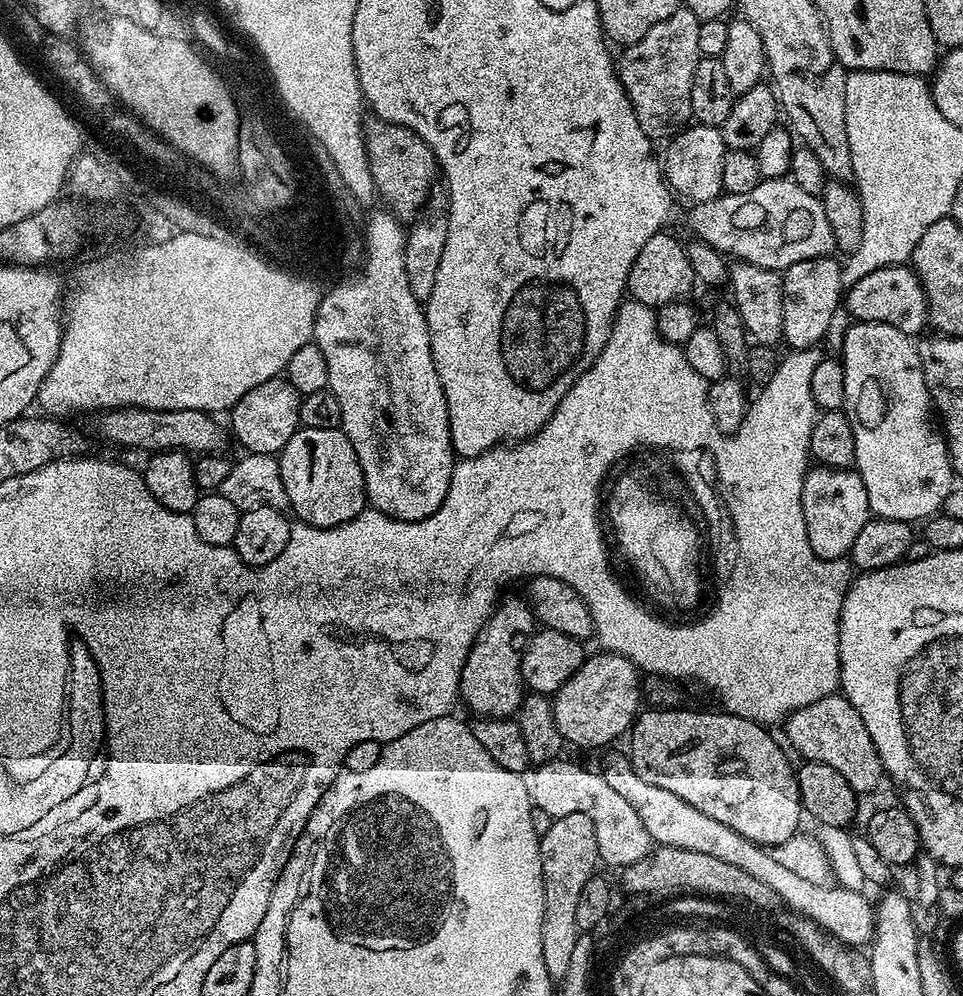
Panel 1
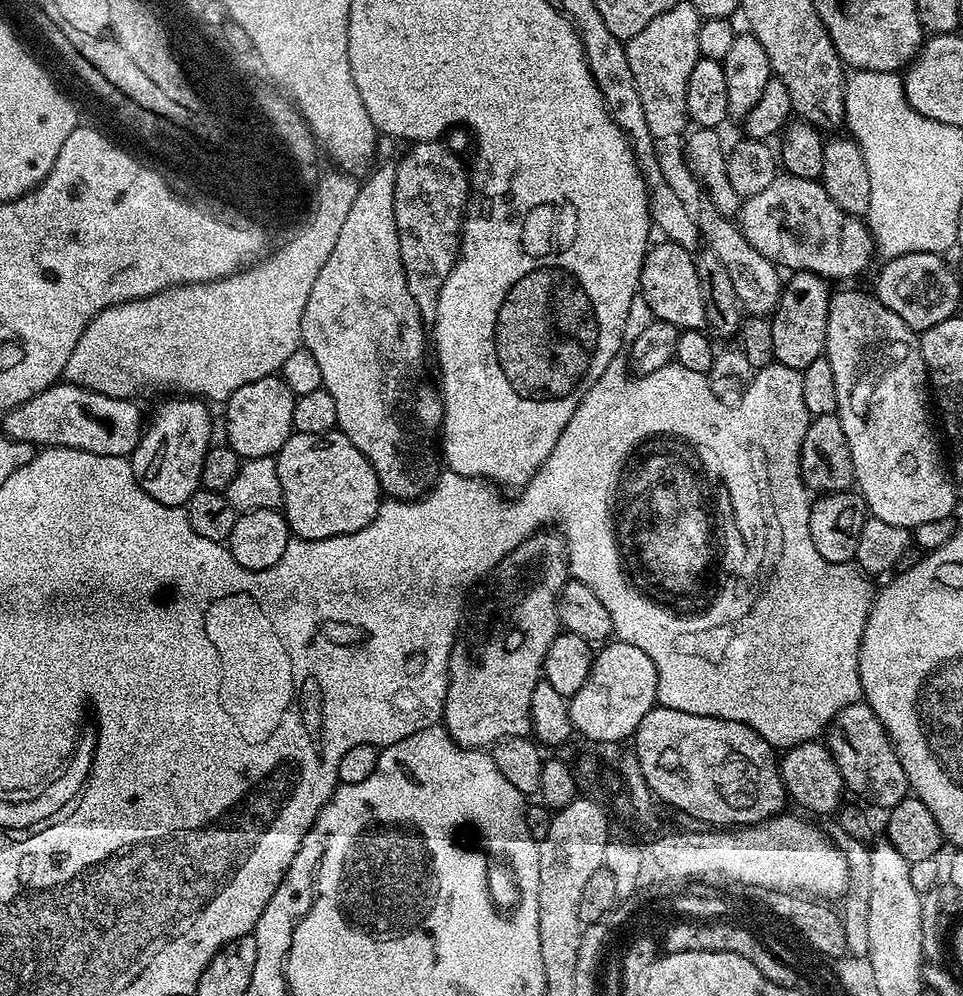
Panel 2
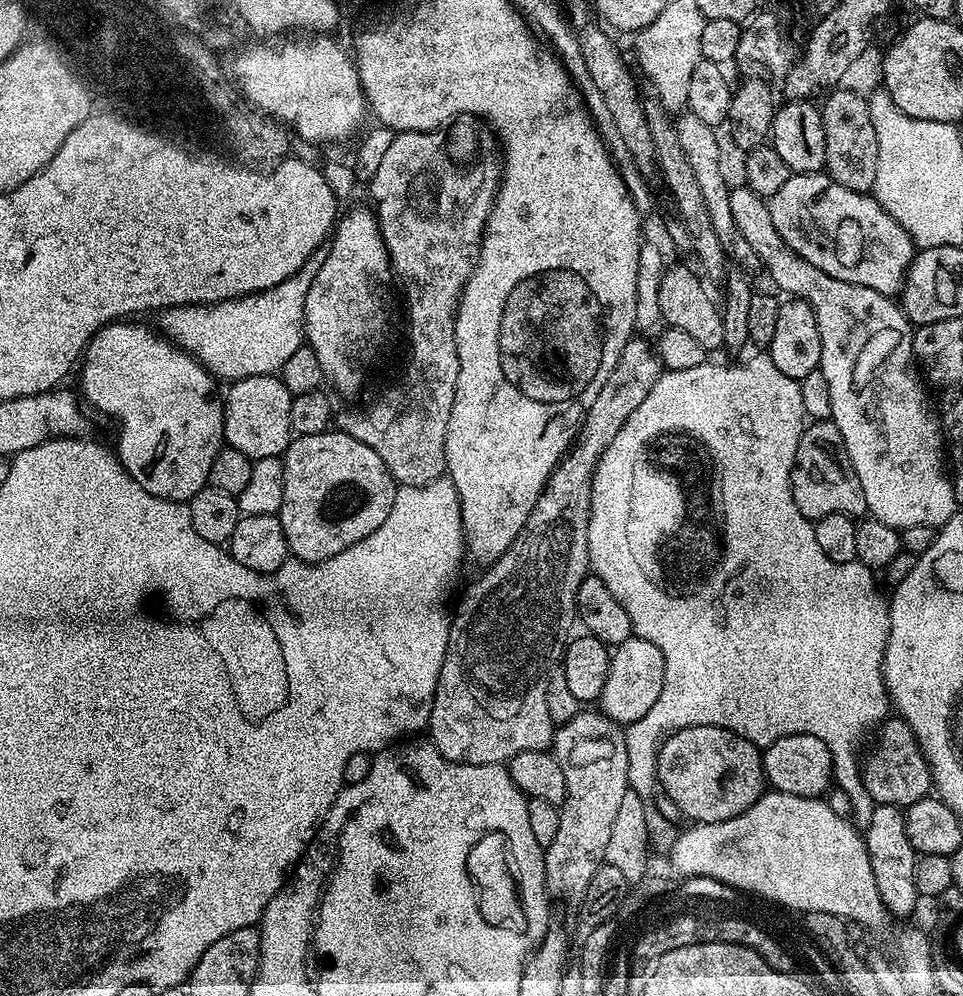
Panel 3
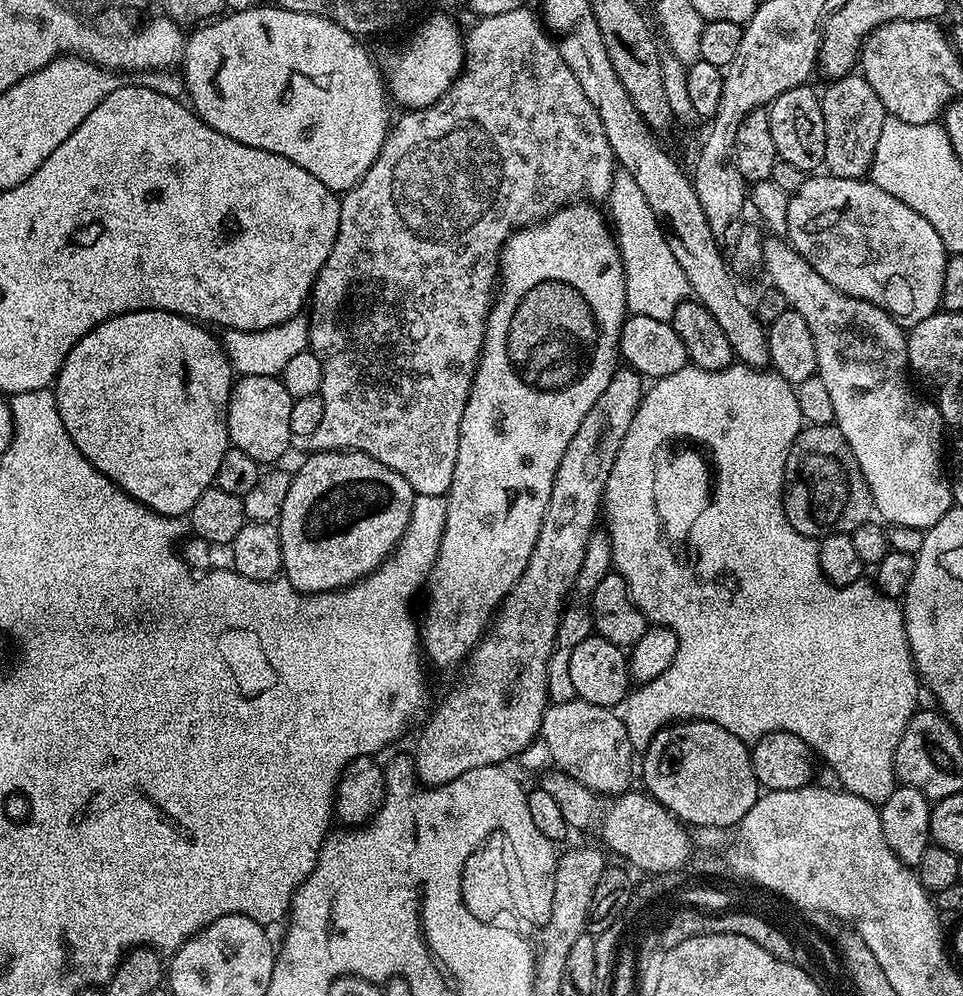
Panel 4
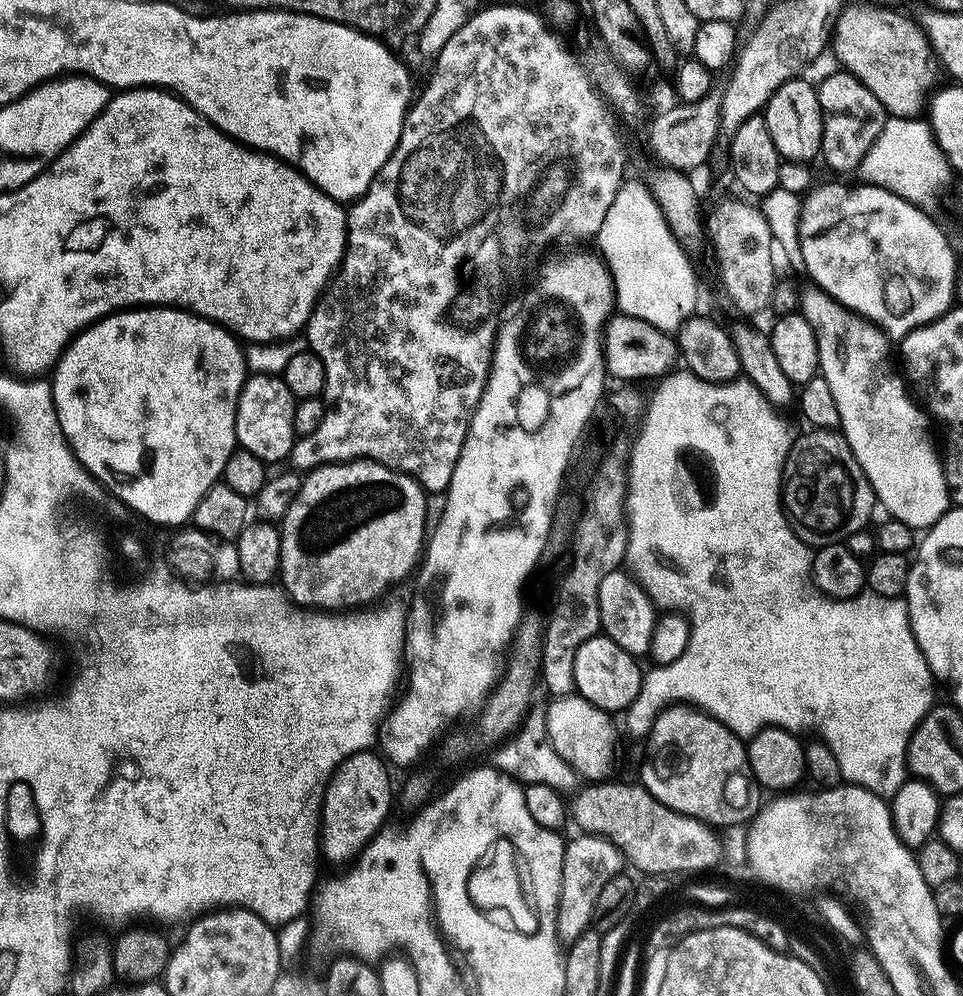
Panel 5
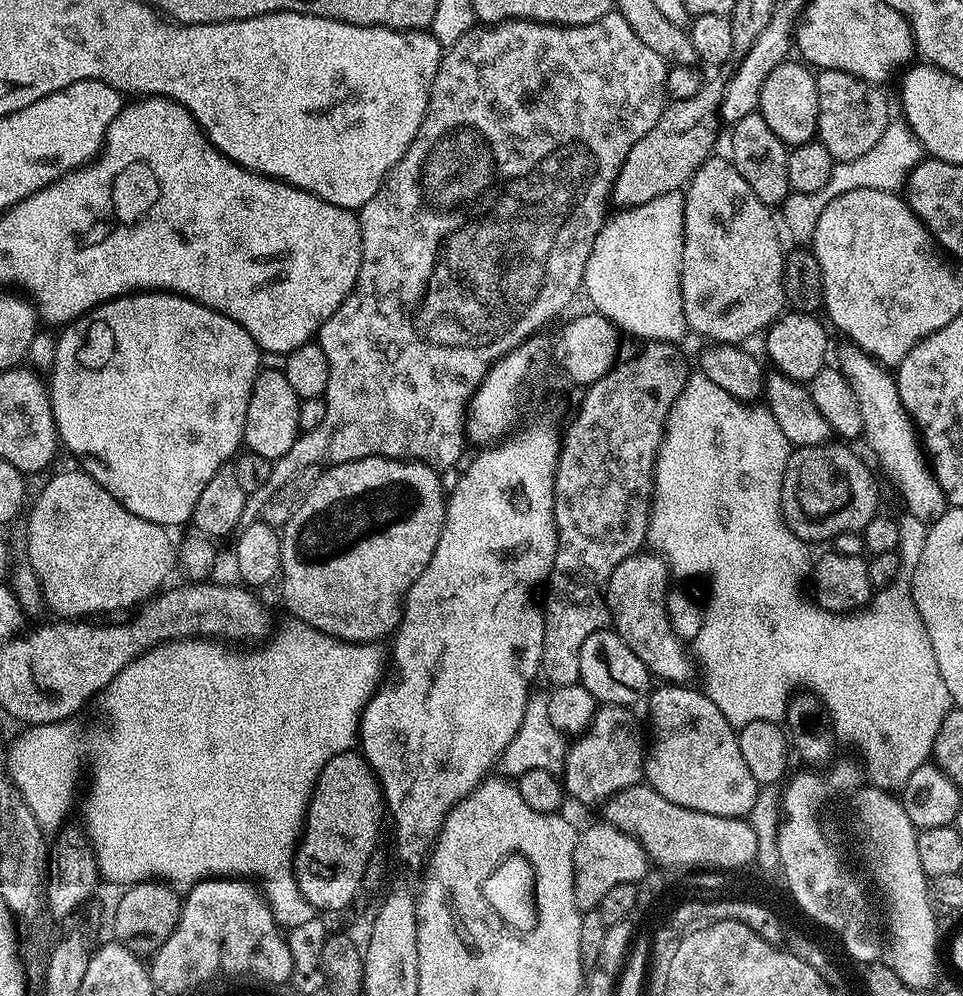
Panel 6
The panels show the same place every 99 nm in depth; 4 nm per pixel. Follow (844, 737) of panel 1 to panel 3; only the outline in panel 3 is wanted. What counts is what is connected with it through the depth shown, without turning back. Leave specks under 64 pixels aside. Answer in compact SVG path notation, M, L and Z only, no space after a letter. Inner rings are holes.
M899 718L885 719L875 736L876 745L873 746L868 760L866 756L862 764L864 785L866 790L870 790L872 801L876 804L896 804L907 809L908 805L929 795L933 791L932 769L929 768L928 759L922 754L916 735L906 721Z

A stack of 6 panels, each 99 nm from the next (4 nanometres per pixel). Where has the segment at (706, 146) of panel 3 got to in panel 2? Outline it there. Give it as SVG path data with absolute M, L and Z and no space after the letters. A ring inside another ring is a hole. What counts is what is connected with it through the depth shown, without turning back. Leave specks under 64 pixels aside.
M704 202L700 209L695 209L694 215L701 241L712 248L722 266L726 266L726 274L730 274L734 281L734 291L738 293L740 307L745 313L748 316L768 316L775 312L782 287L782 272L778 265L766 258L766 254L758 254L758 250L754 250L754 246L750 246L740 233L737 221L719 212L711 202Z

